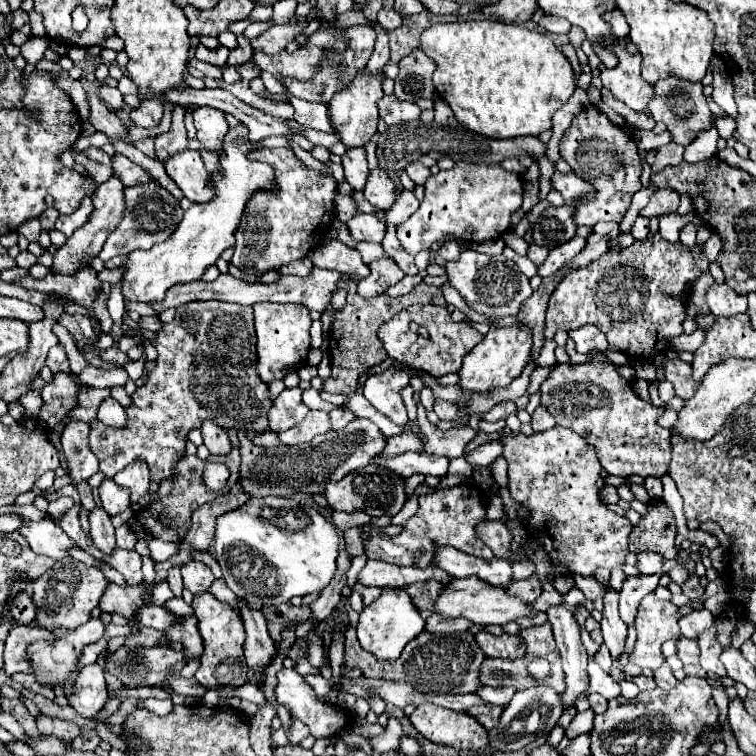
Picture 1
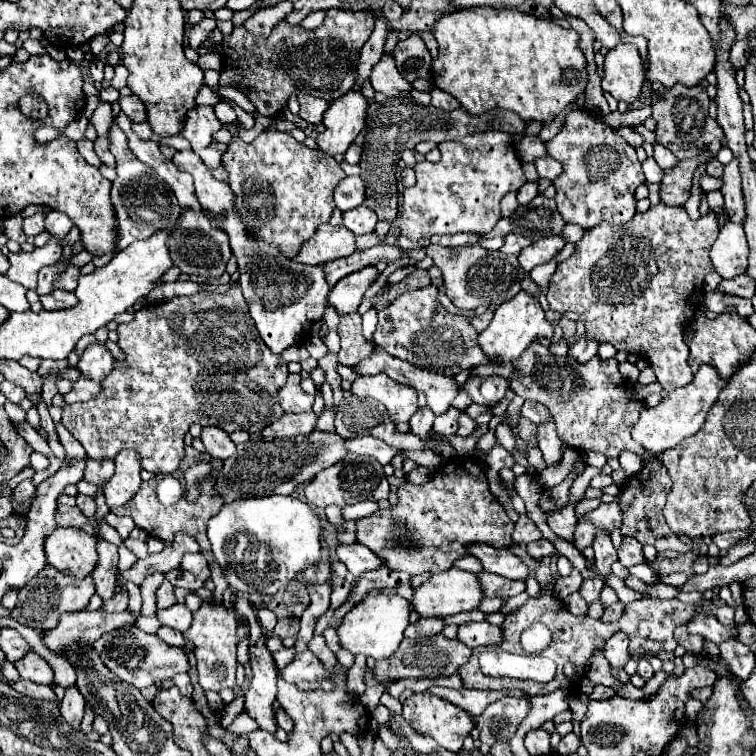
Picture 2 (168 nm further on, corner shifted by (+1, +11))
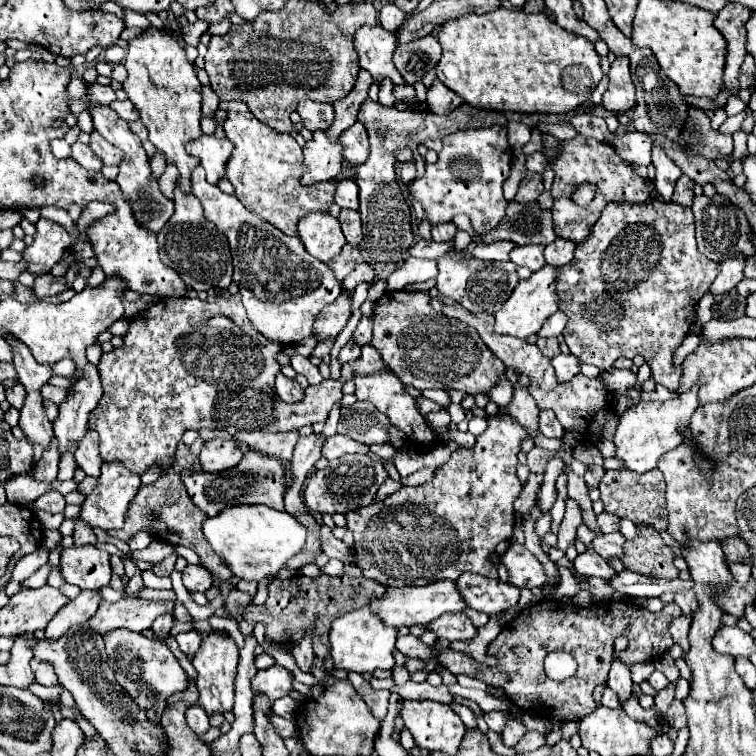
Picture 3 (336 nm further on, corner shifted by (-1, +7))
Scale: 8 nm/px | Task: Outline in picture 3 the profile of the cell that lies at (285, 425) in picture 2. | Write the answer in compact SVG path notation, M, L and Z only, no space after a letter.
M298 430L286 434L266 434L266 432L236 432L232 436L236 442L246 444L250 450L260 452L270 458L278 458L282 462L290 462L294 444L298 442Z

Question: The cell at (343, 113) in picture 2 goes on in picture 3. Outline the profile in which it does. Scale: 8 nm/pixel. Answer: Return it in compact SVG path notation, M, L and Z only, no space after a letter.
M314 132L312 140L304 146L304 172L302 186L326 182L342 170L342 144L330 142L326 132Z

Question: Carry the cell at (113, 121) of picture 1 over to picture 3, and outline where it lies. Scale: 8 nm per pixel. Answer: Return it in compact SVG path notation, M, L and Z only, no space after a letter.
M178 190L174 192L174 196L176 196L174 216L158 232L162 262L168 268L176 270L178 276L196 292L212 288L226 290L232 282L232 254L226 236L222 236L222 232L210 232L206 228L208 220L204 218L202 204L198 202L196 196L186 196Z

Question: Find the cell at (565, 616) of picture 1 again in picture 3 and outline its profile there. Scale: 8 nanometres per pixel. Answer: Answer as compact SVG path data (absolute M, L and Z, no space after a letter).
M510 720L510 724L506 724L500 734L500 742L504 742L506 746L516 746L516 742L522 738L524 732L526 732L526 726L522 722Z

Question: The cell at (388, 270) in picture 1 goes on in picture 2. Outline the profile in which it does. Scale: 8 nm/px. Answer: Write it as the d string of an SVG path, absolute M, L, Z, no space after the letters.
M366 266L358 272L352 272L348 276L344 276L328 294L330 304L340 312L340 314L348 314L358 310L364 292L376 282L378 278L378 270L376 266Z

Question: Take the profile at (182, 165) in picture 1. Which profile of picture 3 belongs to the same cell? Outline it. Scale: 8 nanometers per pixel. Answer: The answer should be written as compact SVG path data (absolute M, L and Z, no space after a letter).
M202 166L194 170L192 194L202 202L206 220L224 232L230 242L234 258L234 282L240 286L242 304L252 326L274 342L296 344L308 338L312 320L342 292L332 270L320 260L314 260L314 256L302 248L298 236L286 236L270 222L250 214L240 200L236 200L236 196L228 196L218 186L208 184Z

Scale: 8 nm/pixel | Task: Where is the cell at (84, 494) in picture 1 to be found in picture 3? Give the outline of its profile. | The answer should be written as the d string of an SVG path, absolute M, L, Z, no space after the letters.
M74 522L74 546L86 546L86 544L96 544L96 536L92 532L92 528L86 528L86 524L78 524Z

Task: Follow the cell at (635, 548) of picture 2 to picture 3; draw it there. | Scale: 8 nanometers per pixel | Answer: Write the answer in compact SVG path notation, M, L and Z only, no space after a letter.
M612 532L612 534L600 534L592 540L592 550L598 552L602 558L612 558L618 556L622 558L622 544L624 544L624 536L620 532Z

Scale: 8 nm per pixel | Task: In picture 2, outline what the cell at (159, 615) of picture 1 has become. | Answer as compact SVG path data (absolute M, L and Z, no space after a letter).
M174 604L172 608L164 608L164 610L158 610L156 618L160 620L160 624L164 626L170 626L174 630L180 630L180 632L186 632L190 622L192 622L192 612L188 610L188 606L184 604Z

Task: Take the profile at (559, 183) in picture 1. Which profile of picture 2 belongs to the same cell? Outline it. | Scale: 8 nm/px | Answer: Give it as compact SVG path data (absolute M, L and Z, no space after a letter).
M544 156L544 158L538 158L534 160L536 164L536 170L540 174L540 178L548 178L548 180L556 180L560 174L562 174L562 166L558 160L554 160L552 156Z

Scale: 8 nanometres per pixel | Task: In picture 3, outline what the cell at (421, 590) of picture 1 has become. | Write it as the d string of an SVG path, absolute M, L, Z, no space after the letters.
M346 564L342 576L318 576L318 578L306 578L306 576L292 576L288 580L274 578L268 586L268 600L262 606L248 606L244 612L244 618L248 622L262 622L266 628L266 638L270 638L276 644L296 644L304 638L306 630L314 624L312 642L316 644L316 650L324 650L328 646L328 632L332 620L338 616L344 616L346 612L358 610L362 606L368 606L370 598L378 594L380 586L376 580L366 580L356 564Z

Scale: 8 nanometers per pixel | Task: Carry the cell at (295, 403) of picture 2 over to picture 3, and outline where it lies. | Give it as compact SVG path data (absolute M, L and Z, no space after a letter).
M278 374L276 376L276 394L284 402L300 402L302 396L304 396L304 390L302 390L302 386L296 380L286 378L284 374Z

